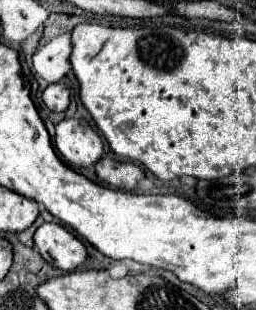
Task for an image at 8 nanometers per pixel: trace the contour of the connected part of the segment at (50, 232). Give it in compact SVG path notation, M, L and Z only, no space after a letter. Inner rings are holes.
M44 223L34 235L34 243L40 255L52 267L62 271L74 271L88 259L88 251L82 239L62 223Z

